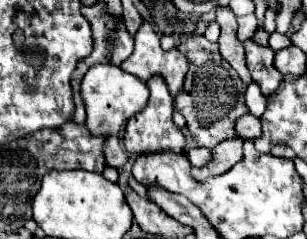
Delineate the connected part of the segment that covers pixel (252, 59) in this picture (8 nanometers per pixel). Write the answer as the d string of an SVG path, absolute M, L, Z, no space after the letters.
M247 39L243 45L245 45L247 69L251 73L251 79L259 85L259 89L265 97L273 95L283 81L283 75L273 65L273 55L275 55L273 49L261 47L261 45L253 43L251 39Z

